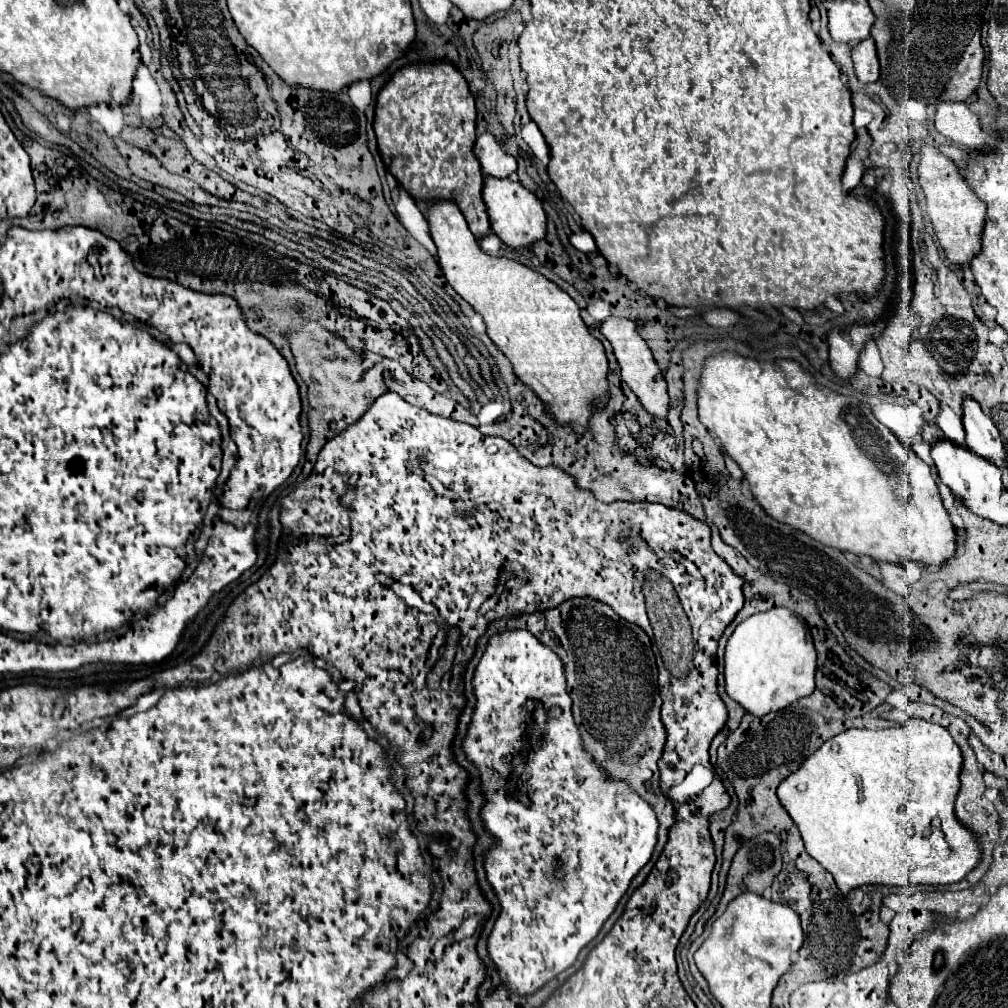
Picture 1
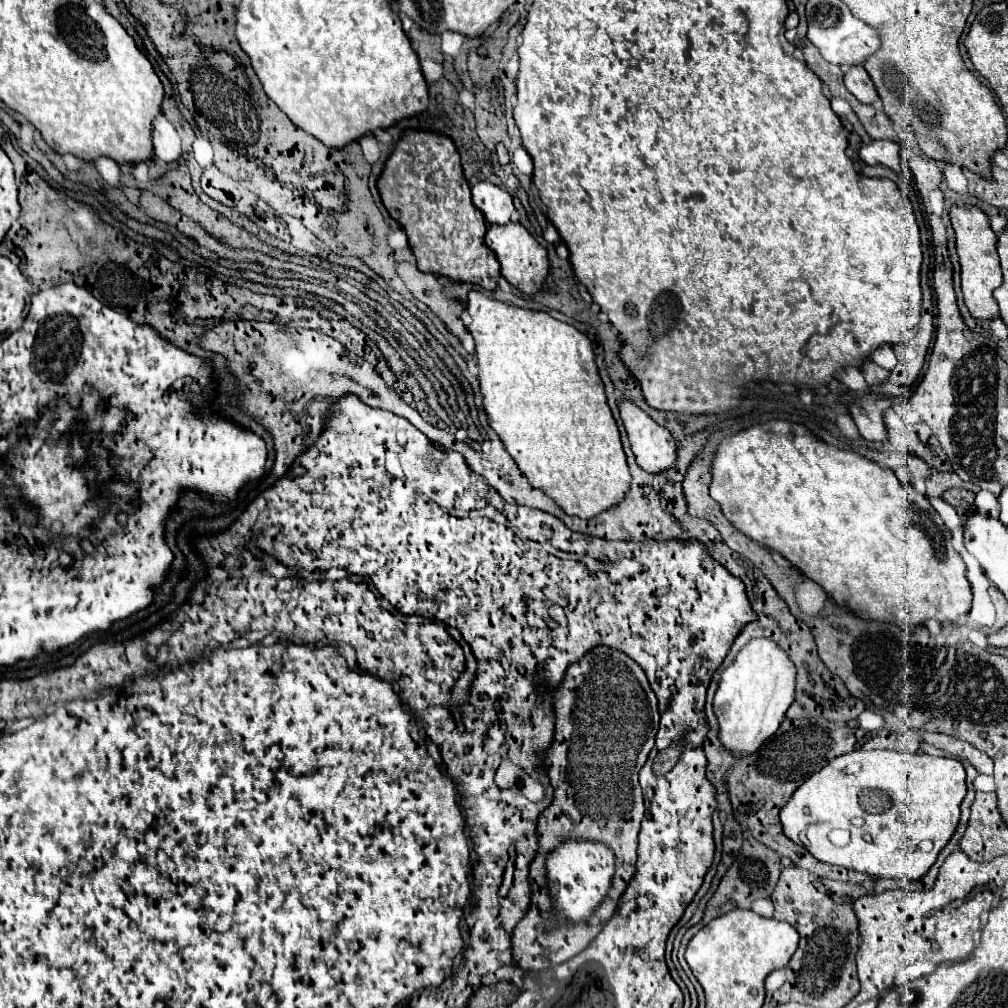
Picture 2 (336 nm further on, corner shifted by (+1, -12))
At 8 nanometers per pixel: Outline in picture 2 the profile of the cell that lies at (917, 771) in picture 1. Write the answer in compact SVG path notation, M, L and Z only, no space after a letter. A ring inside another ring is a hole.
M855 750L849 754L843 754L835 760L831 760L823 770L819 770L817 774L813 774L811 778L807 778L791 796L791 800L787 802L787 806L781 810L781 824L783 824L783 832L787 838L791 838L795 844L805 846L817 860L827 862L827 864L837 864L843 868L853 868L857 872L867 872L871 876L885 876L885 878L899 878L899 880L919 880L923 874L927 874L927 870L931 868L931 864L935 862L939 850L951 840L957 824L959 824L959 806L965 798L967 786L965 786L965 770L961 766L959 760L951 760L951 758L935 758L935 756L927 756L927 754L901 754L895 750ZM841 828L841 830L849 830L851 840L847 846L839 848L829 840L829 832Z

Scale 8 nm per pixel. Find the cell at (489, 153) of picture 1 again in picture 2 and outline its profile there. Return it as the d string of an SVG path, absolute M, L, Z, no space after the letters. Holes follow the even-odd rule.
M477 182L471 188L473 204L477 210L481 210L487 224L507 224L511 214L515 212L513 198L503 188L489 184L489 182Z

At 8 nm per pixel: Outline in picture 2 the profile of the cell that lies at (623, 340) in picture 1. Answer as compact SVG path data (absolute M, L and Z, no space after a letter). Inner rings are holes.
M623 400L619 410L637 466L649 474L659 474L675 466L677 442L671 432L665 426L659 426L651 416L647 416L629 400Z

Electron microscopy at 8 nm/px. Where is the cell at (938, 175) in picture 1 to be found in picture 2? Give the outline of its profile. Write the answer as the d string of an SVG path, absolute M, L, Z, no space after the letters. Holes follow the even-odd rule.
M953 206L949 212L949 218L955 230L955 238L957 238L957 254L961 262L961 288L963 288L969 314L977 320L991 320L999 314L997 302L993 298L993 290L1001 284L997 236L991 230L989 218L979 208Z

